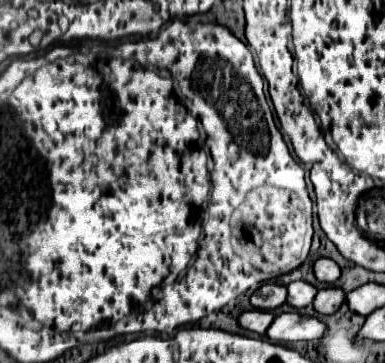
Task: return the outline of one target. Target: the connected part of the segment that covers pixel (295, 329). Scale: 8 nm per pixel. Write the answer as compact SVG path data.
M281 314L267 328L267 338L271 342L299 342L299 340L317 340L325 332L325 324L317 318L303 314Z

